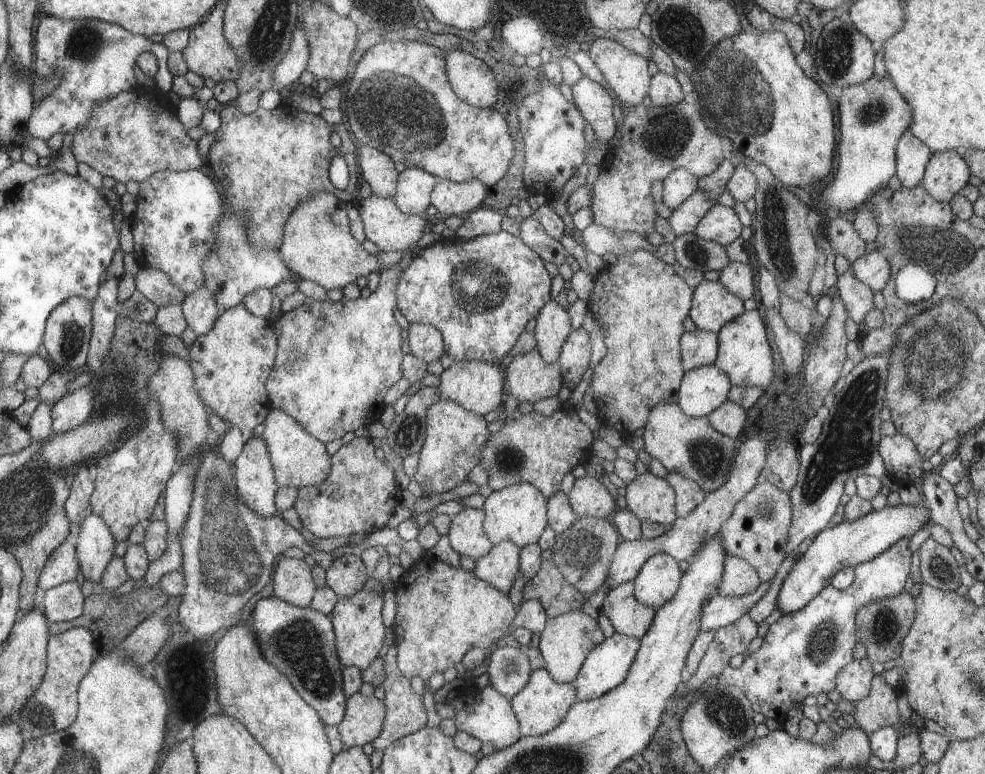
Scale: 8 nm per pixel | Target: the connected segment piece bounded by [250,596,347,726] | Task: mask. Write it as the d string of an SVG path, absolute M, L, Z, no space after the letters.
M279 597L262 598L250 613L262 652L290 680L302 700L316 710L323 724L338 726L346 718L343 666L334 648L331 616L311 607L296 607Z

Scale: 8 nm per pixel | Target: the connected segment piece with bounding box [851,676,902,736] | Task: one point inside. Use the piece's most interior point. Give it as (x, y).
(878, 710)

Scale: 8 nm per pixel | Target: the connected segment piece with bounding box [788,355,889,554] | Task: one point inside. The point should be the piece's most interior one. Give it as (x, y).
(848, 446)

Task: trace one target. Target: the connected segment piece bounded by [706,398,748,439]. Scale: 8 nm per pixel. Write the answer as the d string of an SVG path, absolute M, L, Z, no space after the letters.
M728 398L724 404L716 408L716 411L713 411L706 418L723 436L736 439L738 434L744 430L748 416L746 416L746 410L742 405L735 404Z

